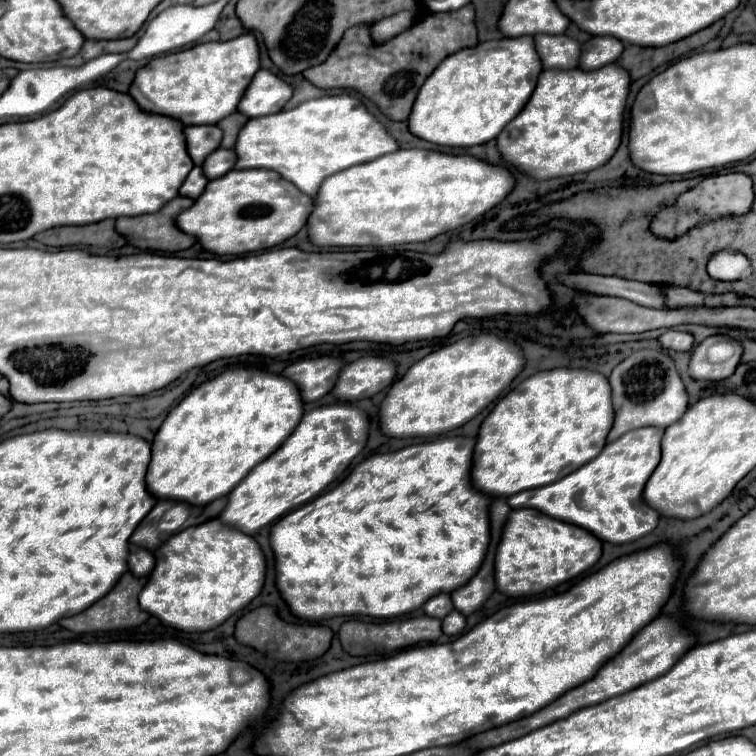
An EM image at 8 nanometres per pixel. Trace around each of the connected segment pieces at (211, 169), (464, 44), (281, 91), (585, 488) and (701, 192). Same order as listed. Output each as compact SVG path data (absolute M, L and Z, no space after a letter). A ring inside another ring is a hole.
M217 149L213 151L201 165L203 175L211 181L215 177L223 177L235 165L235 151L233 149Z
M465 5L455 13L431 13L431 17L425 17L421 23L415 23L411 29L403 31L383 45L375 45L371 41L369 27L351 27L345 31L345 37L341 39L337 49L333 49L327 61L313 69L307 69L303 77L319 89L359 91L363 97L373 101L391 121L405 121L411 113L419 87L435 71L435 67L445 57L475 45L475 11L473 5Z
M259 69L251 85L243 93L237 111L249 119L273 115L285 107L291 95L293 95L293 89L283 79L279 79L267 69Z
M645 427L633 429L633 433L625 433L605 445L593 461L585 463L575 473L541 487L541 513L577 525L613 545L623 545L651 533L657 527L659 515L643 503L641 493L659 463L661 437L663 429Z
M729 173L729 175L707 177L695 189L683 193L677 199L675 207L663 209L655 217L651 229L659 237L675 239L705 219L715 219L719 215L743 215L743 213L747 213L747 207L751 207L751 203L753 203L753 187L751 187L751 179L745 173Z

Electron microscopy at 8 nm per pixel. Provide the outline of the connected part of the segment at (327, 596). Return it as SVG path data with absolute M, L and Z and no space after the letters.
M441 437L435 441L427 443L417 443L409 445L401 451L395 453L383 453L383 455L373 455L361 461L351 469L351 473L333 489L325 491L311 503L287 513L281 517L273 527L271 527L271 549L275 553L275 585L279 587L281 597L289 605L291 613L299 619L307 621L323 621L331 617L341 617L341 615L367 615L367 617L399 617L405 613L411 613L419 609L427 599L435 597L437 593L453 593L461 585L465 585L473 573L481 567L481 561L485 559L487 547L489 547L489 503L493 501L491 497L479 493L477 489L471 487L471 453L473 453L475 441L469 437Z

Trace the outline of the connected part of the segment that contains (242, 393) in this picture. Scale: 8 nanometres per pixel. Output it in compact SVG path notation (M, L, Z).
M231 369L193 389L167 415L151 445L151 463L145 477L147 491L155 499L171 499L189 505L207 505L217 497L225 497L255 465L281 447L281 441L293 433L301 417L301 397L297 397L297 389L293 389L285 377L259 369Z

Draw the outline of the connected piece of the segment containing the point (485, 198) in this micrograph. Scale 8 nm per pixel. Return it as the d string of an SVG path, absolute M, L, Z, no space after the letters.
M399 149L369 163L333 173L321 183L315 207L307 219L309 241L319 247L381 247L429 241L447 229L461 227L507 197L513 177L505 167L483 163L469 155L445 155L425 149Z

